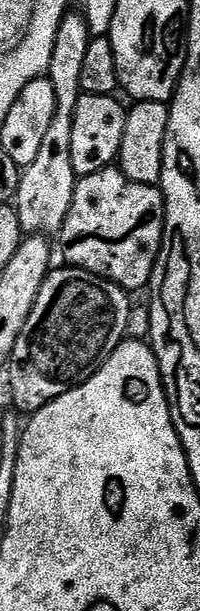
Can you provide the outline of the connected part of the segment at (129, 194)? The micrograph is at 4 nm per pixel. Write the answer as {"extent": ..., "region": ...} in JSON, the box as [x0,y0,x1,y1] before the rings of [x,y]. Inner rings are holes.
{"extent":[58,166,164,294],"region":[[[116,166],[81,176],[77,179],[72,205],[58,239],[58,252],[64,255],[63,263],[67,267],[81,268],[100,280],[109,280],[129,294],[135,294],[139,288],[147,289],[156,268],[156,259],[160,256],[160,247],[164,244],[164,193],[159,187],[126,178],[126,174]]]}

